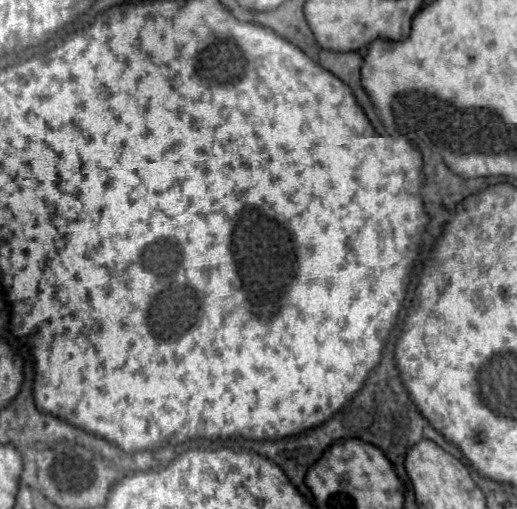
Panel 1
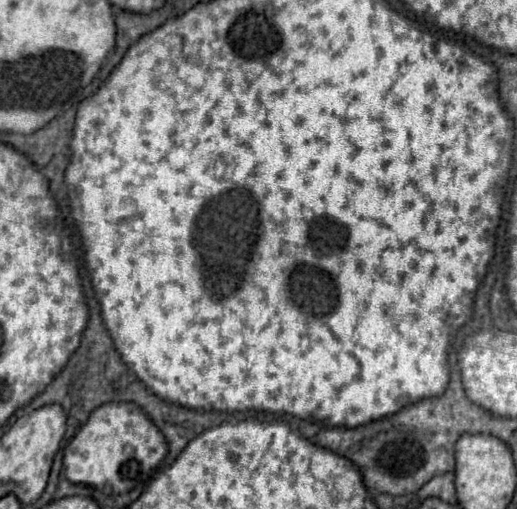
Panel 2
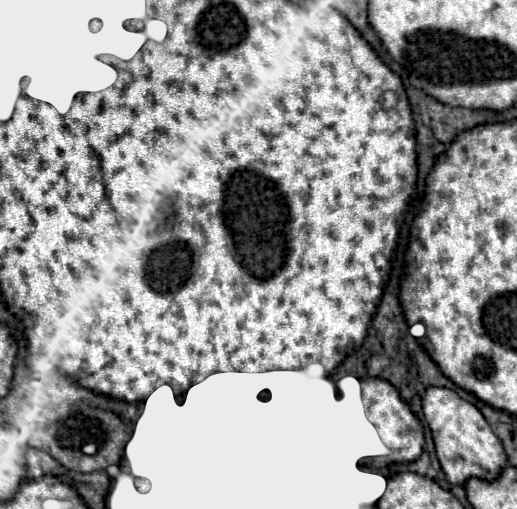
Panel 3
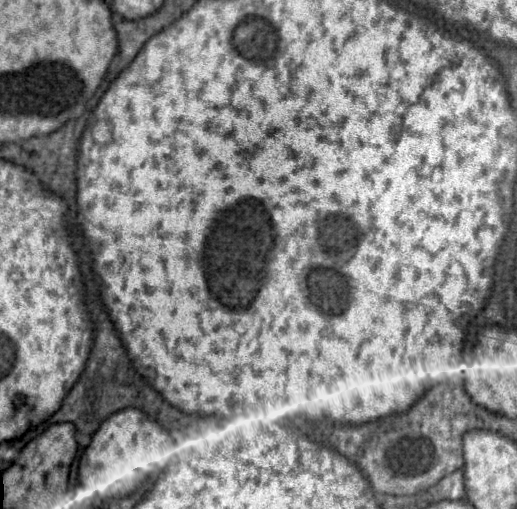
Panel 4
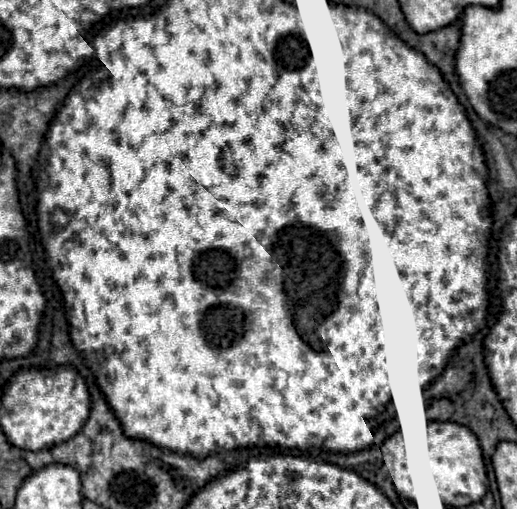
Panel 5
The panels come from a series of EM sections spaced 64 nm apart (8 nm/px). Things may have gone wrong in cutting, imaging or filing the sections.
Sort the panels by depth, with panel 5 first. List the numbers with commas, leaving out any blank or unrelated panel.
5, 4, 3, 2, 1

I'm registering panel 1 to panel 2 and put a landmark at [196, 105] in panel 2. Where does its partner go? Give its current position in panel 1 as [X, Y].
[279, 139]

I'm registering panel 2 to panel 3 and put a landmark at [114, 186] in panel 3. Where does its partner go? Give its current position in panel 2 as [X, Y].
[358, 196]

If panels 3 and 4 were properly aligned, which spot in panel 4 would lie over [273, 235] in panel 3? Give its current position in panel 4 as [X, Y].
[224, 260]

